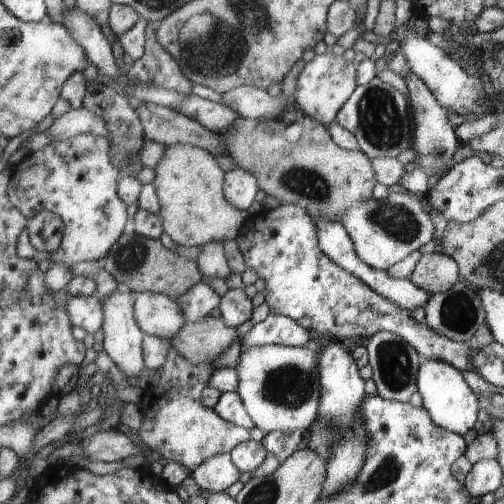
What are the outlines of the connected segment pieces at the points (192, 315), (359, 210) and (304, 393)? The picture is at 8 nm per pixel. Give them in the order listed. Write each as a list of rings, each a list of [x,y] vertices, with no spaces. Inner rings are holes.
[[[201,282],[190,288],[177,299],[187,321],[195,322],[209,316],[215,308],[219,308],[222,298],[207,282]]]
[[[405,190],[403,193],[392,193],[383,200],[371,199],[353,205],[343,219],[343,224],[354,240],[359,258],[373,268],[388,271],[423,244],[433,240],[435,224],[427,211],[428,205],[424,198],[417,200]]]
[[[272,344],[242,349],[235,370],[240,380],[236,391],[242,396],[256,426],[265,434],[273,431],[305,432],[319,419],[322,384],[318,354],[313,345],[290,347]]]

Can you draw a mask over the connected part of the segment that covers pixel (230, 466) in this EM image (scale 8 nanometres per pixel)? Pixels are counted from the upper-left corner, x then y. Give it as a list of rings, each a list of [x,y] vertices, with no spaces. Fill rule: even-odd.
[[[231,453],[211,457],[192,472],[196,484],[209,494],[224,493],[229,486],[239,482],[239,476],[241,471]]]

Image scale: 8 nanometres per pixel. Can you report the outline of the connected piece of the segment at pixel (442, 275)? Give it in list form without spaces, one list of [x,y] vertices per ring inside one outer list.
[[[444,252],[423,254],[409,279],[432,295],[463,282],[458,262]]]

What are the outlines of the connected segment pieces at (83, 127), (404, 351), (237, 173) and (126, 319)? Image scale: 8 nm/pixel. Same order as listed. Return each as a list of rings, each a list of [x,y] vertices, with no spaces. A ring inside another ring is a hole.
[[[83,107],[71,109],[67,114],[56,117],[53,124],[43,133],[45,132],[52,137],[53,141],[57,142],[85,133],[110,136],[104,118]]]
[[[379,331],[367,344],[370,356],[370,366],[373,370],[372,379],[377,388],[377,394],[383,398],[409,403],[411,397],[418,392],[418,370],[423,358],[402,336]]]
[[[236,167],[226,172],[224,194],[227,200],[239,210],[249,210],[261,192],[258,178],[248,170]]]
[[[117,290],[108,299],[102,301],[104,310],[103,348],[109,353],[125,376],[139,377],[146,370],[146,357],[143,350],[144,337],[147,335],[139,326],[134,309],[134,296],[129,290]]]

